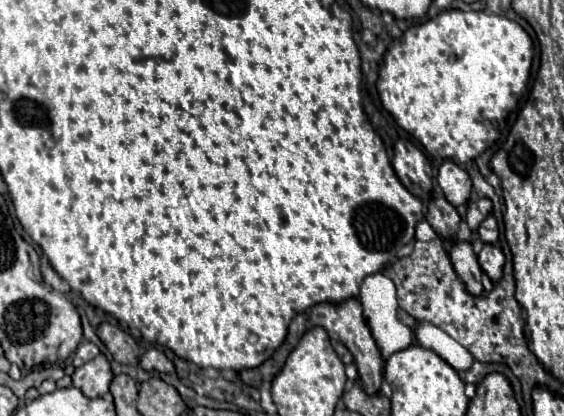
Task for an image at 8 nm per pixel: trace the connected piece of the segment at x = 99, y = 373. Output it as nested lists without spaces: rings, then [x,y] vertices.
[[[98,354],[94,360],[76,368],[72,374],[72,384],[88,398],[98,398],[108,392],[112,382],[110,362],[104,354]]]

